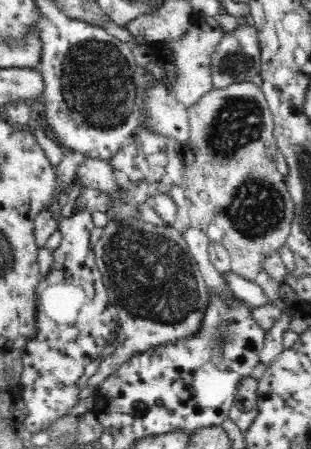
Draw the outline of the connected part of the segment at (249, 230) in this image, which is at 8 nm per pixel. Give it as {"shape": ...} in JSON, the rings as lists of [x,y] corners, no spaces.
{"shape":[[[244,80],[238,82],[238,84],[232,84],[232,86],[224,88],[224,90],[213,89],[211,92],[208,92],[195,106],[187,110],[187,115],[189,116],[190,134],[188,140],[179,148],[179,152],[184,162],[182,187],[188,201],[190,221],[192,225],[196,227],[198,227],[199,224],[210,224],[210,226],[208,226],[210,230],[206,230],[206,235],[210,238],[211,242],[220,243],[224,245],[224,248],[228,249],[231,256],[231,271],[250,282],[255,282],[257,274],[264,270],[263,262],[266,256],[268,256],[270,252],[278,251],[280,246],[287,242],[290,232],[290,222],[292,222],[292,218],[294,218],[294,213],[292,213],[294,203],[292,203],[284,176],[278,172],[275,164],[276,158],[274,158],[274,154],[278,150],[273,133],[274,119],[268,107],[265,95],[258,86],[255,86],[251,81]]]}

